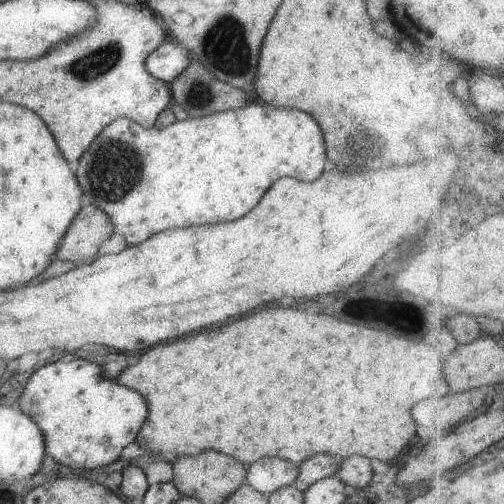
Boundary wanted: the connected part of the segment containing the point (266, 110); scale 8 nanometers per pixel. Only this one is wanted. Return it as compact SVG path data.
M253 96L246 104L238 109L174 120L161 130L143 128L125 117L115 119L103 127L77 160L75 174L84 200L109 217L113 233L120 234L128 245L136 245L165 229L235 220L249 212L279 176L311 182L323 172L323 136L309 114L273 108Z

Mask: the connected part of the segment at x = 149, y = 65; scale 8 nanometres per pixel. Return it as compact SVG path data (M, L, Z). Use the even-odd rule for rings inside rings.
M168 38L145 57L143 68L157 80L169 83L187 66L191 56L181 44Z

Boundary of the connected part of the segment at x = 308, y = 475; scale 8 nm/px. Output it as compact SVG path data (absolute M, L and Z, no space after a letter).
M315 454L298 465L297 478L292 487L304 491L311 483L325 477L331 477L340 467L341 460L328 454Z

